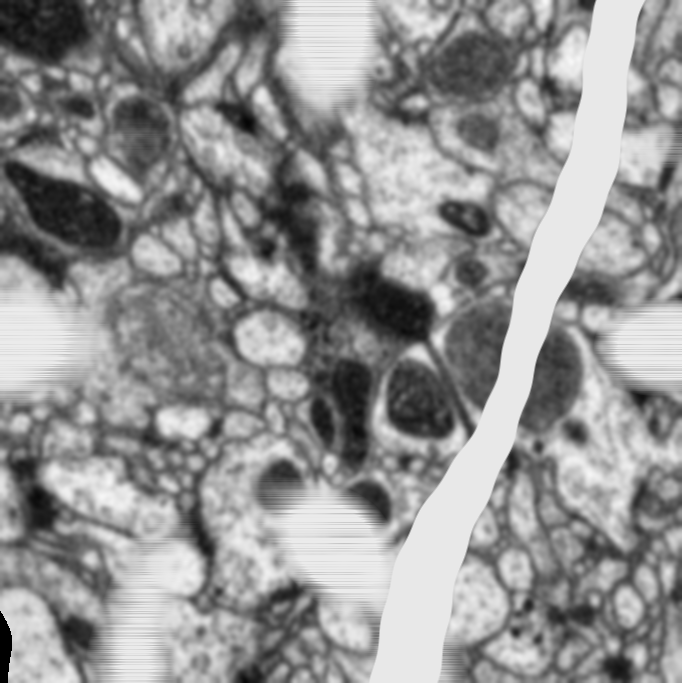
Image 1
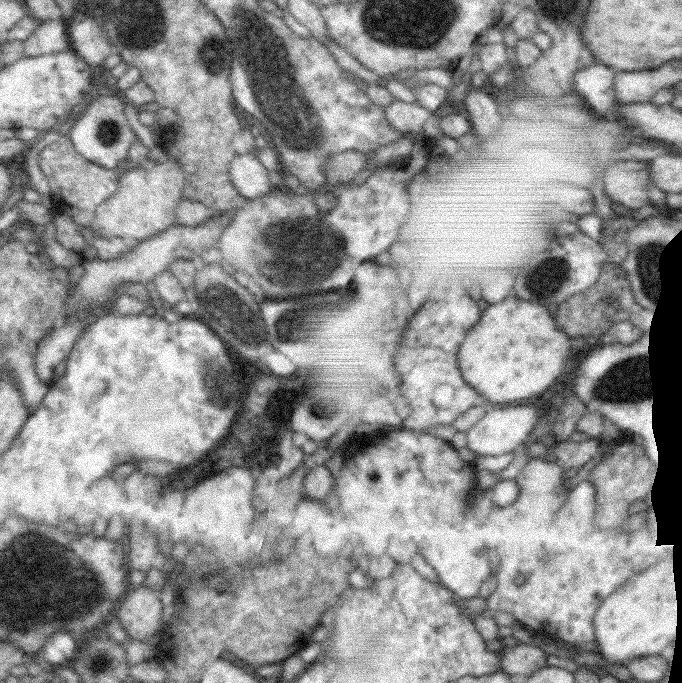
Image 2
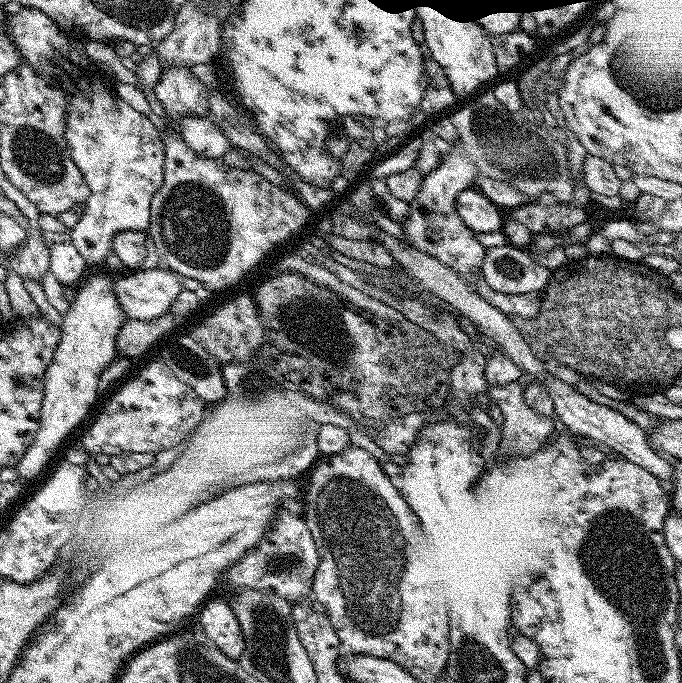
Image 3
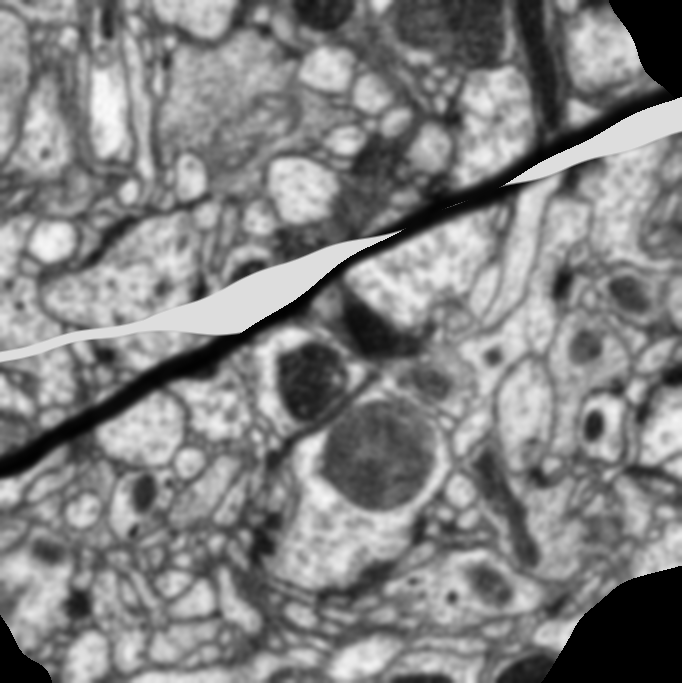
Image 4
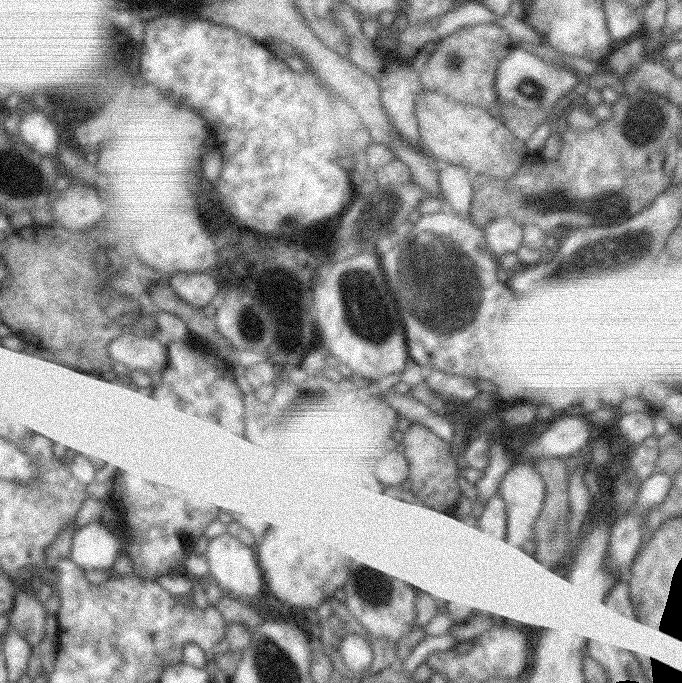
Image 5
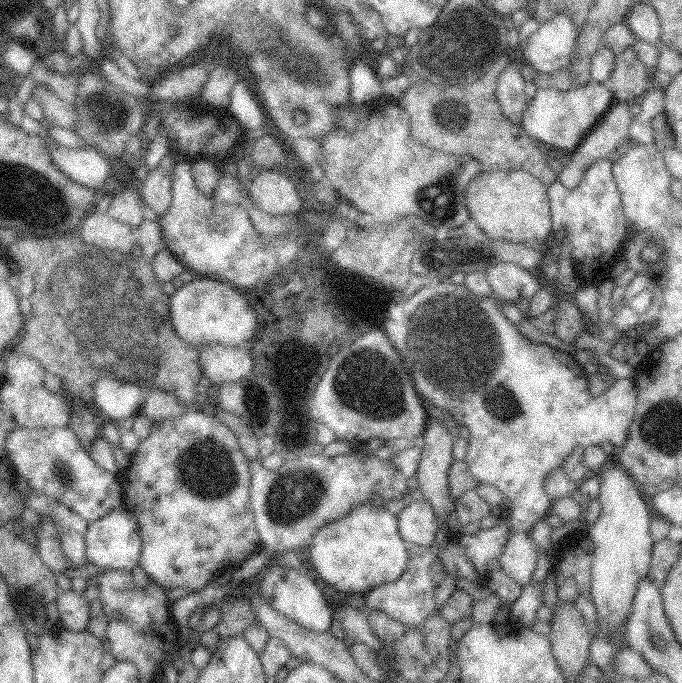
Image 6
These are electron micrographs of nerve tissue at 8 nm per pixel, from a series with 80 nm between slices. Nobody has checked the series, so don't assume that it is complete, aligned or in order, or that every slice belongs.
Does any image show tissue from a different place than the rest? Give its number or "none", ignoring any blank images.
3

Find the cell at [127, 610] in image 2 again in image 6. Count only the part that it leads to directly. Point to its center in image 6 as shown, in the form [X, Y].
[105, 233]

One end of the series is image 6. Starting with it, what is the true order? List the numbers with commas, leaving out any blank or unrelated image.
6, 1, 4, 5, 2

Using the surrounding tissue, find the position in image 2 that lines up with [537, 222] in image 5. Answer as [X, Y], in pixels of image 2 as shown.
[231, 140]

